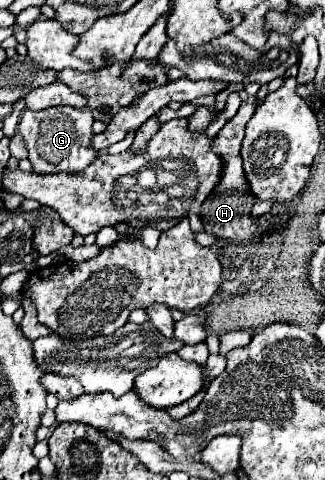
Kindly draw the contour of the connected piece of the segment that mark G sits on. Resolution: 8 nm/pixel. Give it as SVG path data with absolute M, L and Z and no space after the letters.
M48 107L42 111L26 109L20 123L18 133L24 137L28 147L28 159L32 163L34 173L48 175L48 173L80 173L84 171L90 161L96 159L96 151L92 149L92 123L94 117L90 113L90 107Z

